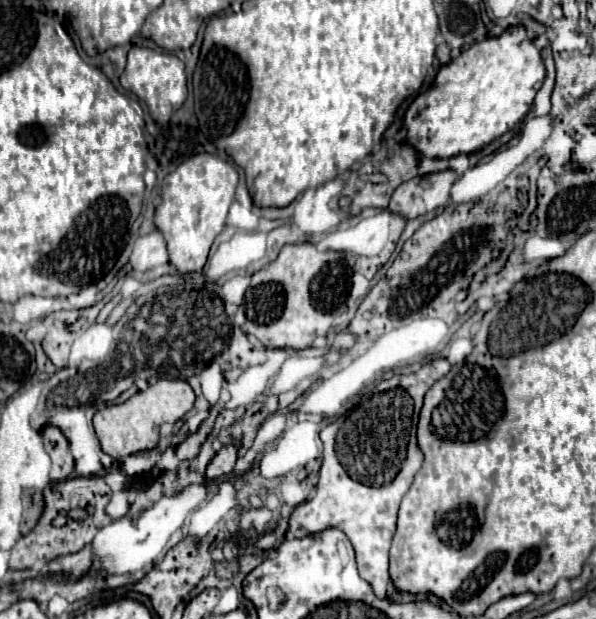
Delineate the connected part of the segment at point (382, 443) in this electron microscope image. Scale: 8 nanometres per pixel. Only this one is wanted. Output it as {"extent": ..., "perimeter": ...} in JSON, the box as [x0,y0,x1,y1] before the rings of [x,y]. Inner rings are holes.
{"extent":[290,359,450,599],"perimeter":[[[434,359],[416,373],[394,375],[392,379],[362,393],[360,403],[354,409],[338,421],[326,425],[320,431],[324,441],[324,457],[316,497],[298,505],[290,515],[290,533],[294,537],[306,537],[330,527],[344,531],[356,551],[360,577],[372,585],[374,595],[380,599],[386,599],[386,585],[390,581],[388,549],[396,531],[398,505],[424,461],[424,455],[416,443],[416,425],[422,399],[424,393],[448,371],[450,363],[446,359]],[[340,463],[346,463],[348,475],[340,475]]]}

